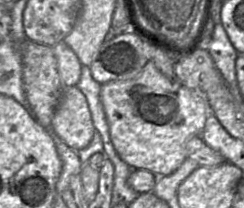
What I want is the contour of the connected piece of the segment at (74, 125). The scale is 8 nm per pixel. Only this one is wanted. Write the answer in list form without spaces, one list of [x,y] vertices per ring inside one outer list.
[[[77,86],[64,87],[51,129],[74,150],[90,144],[96,129],[86,97]]]

